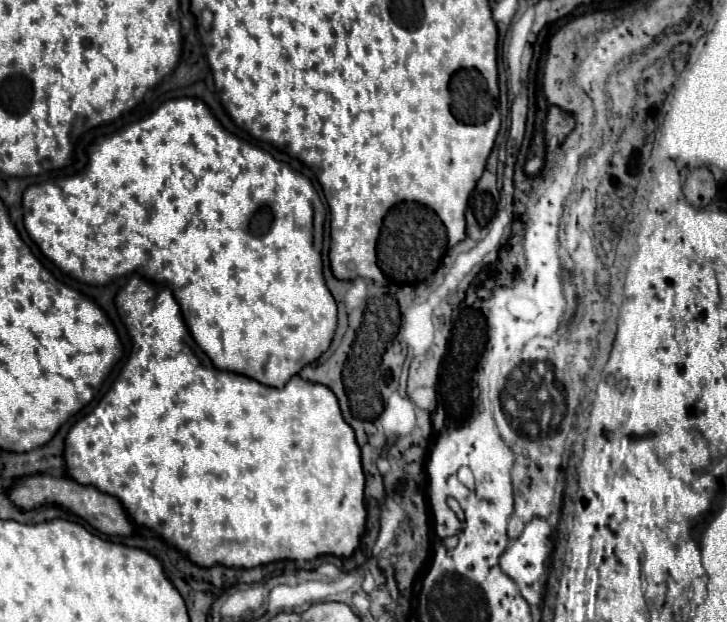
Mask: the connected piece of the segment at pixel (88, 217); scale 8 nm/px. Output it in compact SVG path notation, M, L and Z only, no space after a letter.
M181 97L161 103L149 117L131 123L123 131L97 139L89 147L89 165L79 175L59 177L43 185L29 187L23 193L23 221L29 237L39 245L41 253L79 283L105 283L109 277L127 273L139 273L147 281L165 283L173 291L195 343L205 351L217 369L251 377L269 387L283 387L291 377L299 375L305 365L317 361L329 349L337 327L337 305L323 279L321 245L313 239L313 195L315 189L305 175L275 161L261 147L225 131L201 99Z

